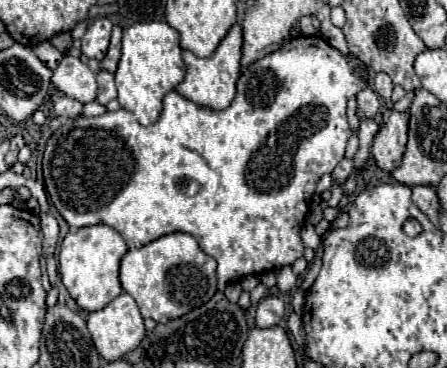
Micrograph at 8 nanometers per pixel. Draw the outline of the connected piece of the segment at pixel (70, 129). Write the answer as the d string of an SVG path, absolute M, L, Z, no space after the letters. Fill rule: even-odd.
M296 37L296 39L288 41L286 45L282 45L278 51L248 65L238 79L236 97L222 111L206 111L206 107L200 107L200 105L188 101L186 97L178 95L176 91L170 91L162 99L162 113L160 113L158 121L148 127L142 127L140 123L136 123L136 117L132 113L128 113L126 109L108 111L100 117L76 117L76 119L68 121L66 125L58 127L46 143L44 161L42 161L46 191L48 191L54 207L60 211L60 215L66 219L66 223L70 227L78 229L78 227L88 227L88 225L98 225L98 223L110 225L124 237L128 247L142 247L158 237L164 237L168 233L176 233L176 231L190 233L198 241L200 249L204 253L208 253L210 257L214 257L218 263L218 291L224 291L230 283L238 281L244 275L260 275L264 271L278 271L286 265L292 265L296 259L302 257L304 247L300 241L300 227L306 219L316 183L322 175L332 173L334 167L344 159L344 149L352 135L352 129L346 119L346 103L350 97L354 97L360 89L366 87L366 83L352 73L354 61L356 61L354 57L346 59L344 55L340 55L340 51L330 47L322 37ZM184 179L192 179L192 181L200 183L200 189L196 195L190 195L180 187L180 183Z

